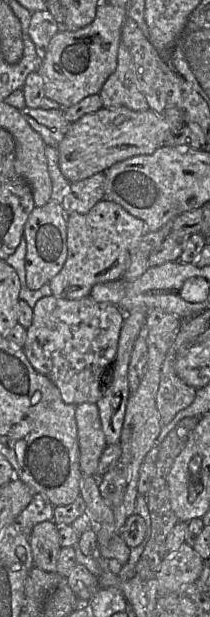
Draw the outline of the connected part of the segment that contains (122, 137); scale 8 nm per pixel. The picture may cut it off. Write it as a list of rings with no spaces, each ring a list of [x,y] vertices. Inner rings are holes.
[[[126,107],[101,108],[95,113],[84,115],[70,125],[56,148],[60,170],[70,183],[82,181],[126,159],[153,154],[163,146],[169,134],[185,125],[184,114],[177,108],[161,112],[151,109],[133,111]]]

